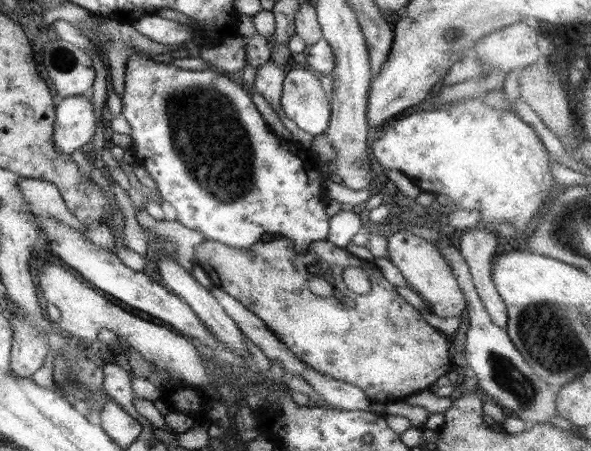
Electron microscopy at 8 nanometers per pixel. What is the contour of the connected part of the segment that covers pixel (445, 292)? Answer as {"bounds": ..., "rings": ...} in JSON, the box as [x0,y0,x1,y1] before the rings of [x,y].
{"bounds":[386,229,465,318],"rings":[[[407,229],[397,230],[386,236],[388,260],[399,269],[406,285],[417,293],[424,302],[426,310],[440,318],[457,317],[465,309],[463,292],[454,276],[447,268],[445,258],[439,250],[423,238],[414,235]]]}

